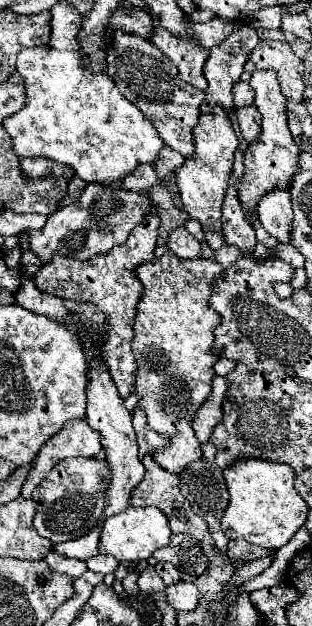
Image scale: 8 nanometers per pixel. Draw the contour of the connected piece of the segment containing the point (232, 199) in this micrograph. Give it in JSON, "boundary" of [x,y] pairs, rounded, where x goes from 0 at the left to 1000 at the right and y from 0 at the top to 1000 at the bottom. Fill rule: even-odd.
{"boundary":[[[744,288],[731,297],[731,307],[718,313],[718,332],[712,332],[712,377],[724,390],[744,390],[769,396],[776,403],[814,399],[814,367],[782,351],[782,339],[763,326],[763,304],[750,300]]]}

